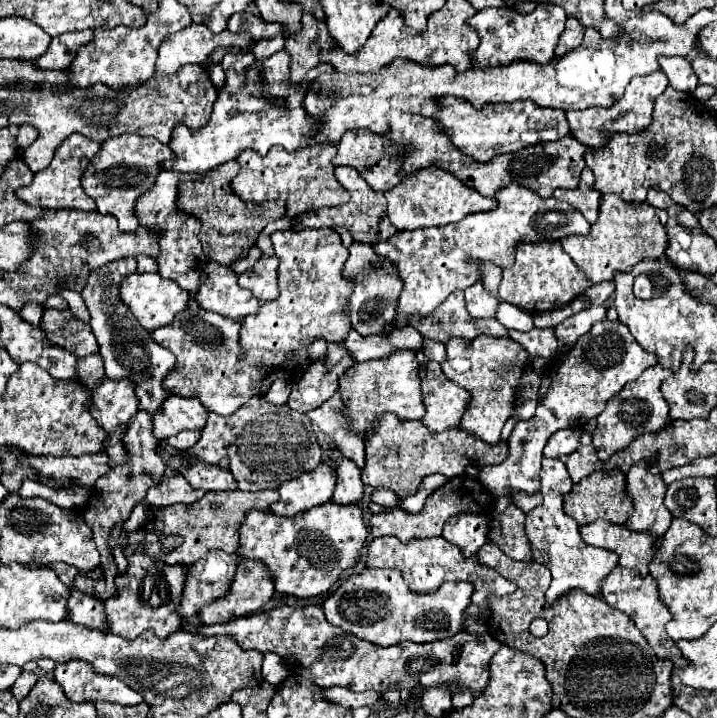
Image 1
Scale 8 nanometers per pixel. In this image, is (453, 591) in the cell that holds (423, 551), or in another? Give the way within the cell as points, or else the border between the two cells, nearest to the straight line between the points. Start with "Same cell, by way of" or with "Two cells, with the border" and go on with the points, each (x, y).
Two cells, with the border (421, 594), (436, 592), (448, 581), (467, 581), (474, 584), (475, 587), (472, 595), (472, 605)

